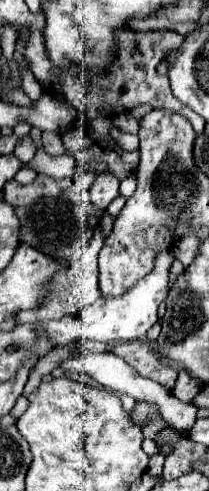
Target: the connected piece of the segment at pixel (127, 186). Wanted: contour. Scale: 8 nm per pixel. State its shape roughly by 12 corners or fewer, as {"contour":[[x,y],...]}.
{"contour":[[136,170],[120,180],[120,194],[130,198],[136,188]]}

